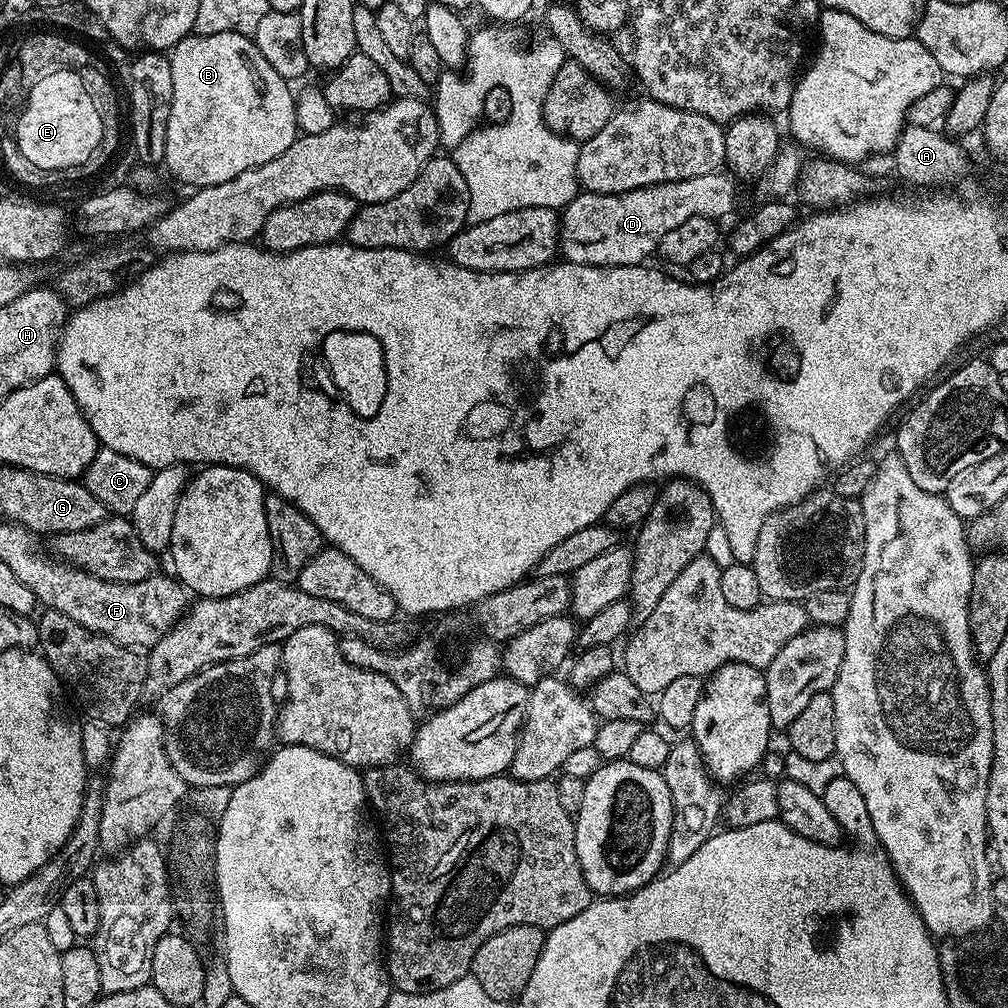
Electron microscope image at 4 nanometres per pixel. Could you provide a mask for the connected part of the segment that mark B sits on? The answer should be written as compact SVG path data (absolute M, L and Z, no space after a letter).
M223 32L222 34L210 34L209 36L189 34L184 39L179 40L176 47L171 49L170 59L172 73L174 74L174 98L170 106L172 122L166 126L166 150L164 151L162 164L163 167L166 166L172 171L174 179L181 180L184 184L192 184L193 189L218 186L222 182L230 182L230 178L238 178L238 174L242 174L254 166L262 166L262 162L270 162L270 158L278 158L278 154L282 154L282 150L289 148L296 140L298 135L295 118L296 96L293 90L291 92L288 89L291 88L289 81L283 80L278 74L278 70L274 70L274 66L270 66L270 62L266 62L266 58L262 58L255 39L237 32Z

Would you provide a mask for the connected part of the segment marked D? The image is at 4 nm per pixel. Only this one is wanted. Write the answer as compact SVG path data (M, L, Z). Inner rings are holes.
M721 170L719 172L711 172L710 174L698 174L698 178L686 178L678 182L666 182L665 184L655 184L649 188L635 188L632 192L623 192L617 196L610 194L598 194L597 192L579 191L576 193L574 199L562 209L562 219L560 221L560 250L559 255L563 257L567 263L570 264L589 264L595 268L605 268L606 266L622 266L623 264L644 264L647 261L647 256L651 252L655 253L659 249L662 238L666 238L669 230L675 230L676 227L682 226L682 222L688 221L695 216L702 218L710 218L717 222L723 221L723 216L728 216L736 208L736 184L737 181L733 179L727 171Z

